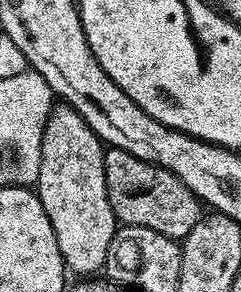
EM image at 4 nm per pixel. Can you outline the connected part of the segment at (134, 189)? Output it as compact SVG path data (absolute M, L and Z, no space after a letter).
M121 146L108 147L104 151L103 161L109 202L120 225L145 226L179 242L205 215L204 205L193 190L189 190L189 186L185 186L185 182L181 182L181 178L177 178L169 170L156 164L147 164Z

